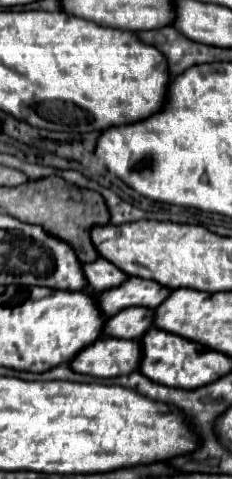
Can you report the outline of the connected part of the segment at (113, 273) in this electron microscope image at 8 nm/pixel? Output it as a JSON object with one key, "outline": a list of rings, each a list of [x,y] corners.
{"outline":[[[98,258],[94,262],[88,262],[88,264],[82,264],[82,272],[86,274],[86,280],[88,284],[94,288],[94,290],[108,290],[108,288],[114,288],[118,286],[122,280],[126,280],[128,276],[122,274],[114,264],[110,264],[108,260],[104,258]]]}

